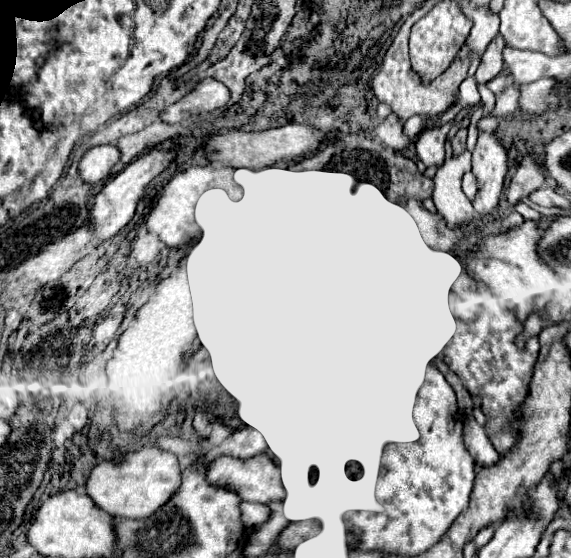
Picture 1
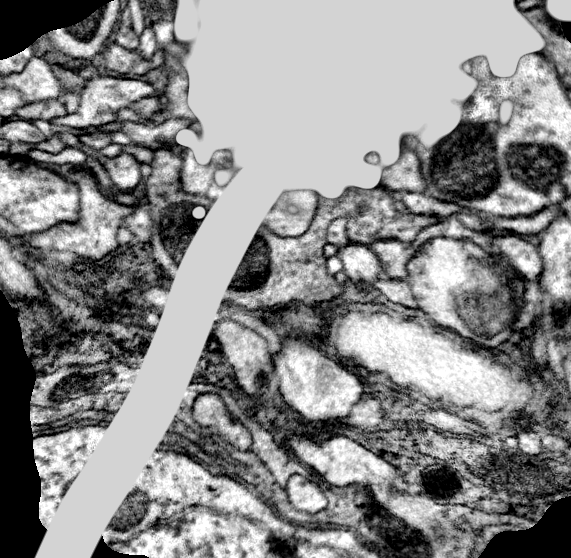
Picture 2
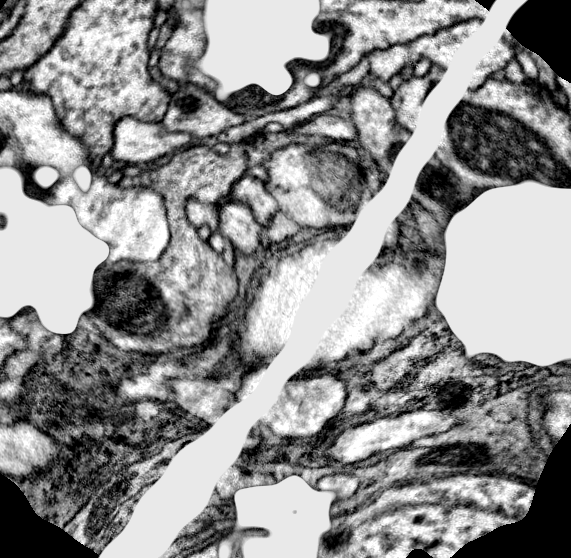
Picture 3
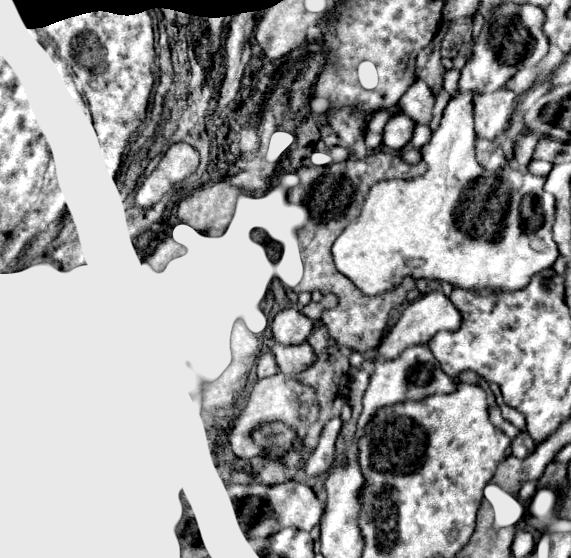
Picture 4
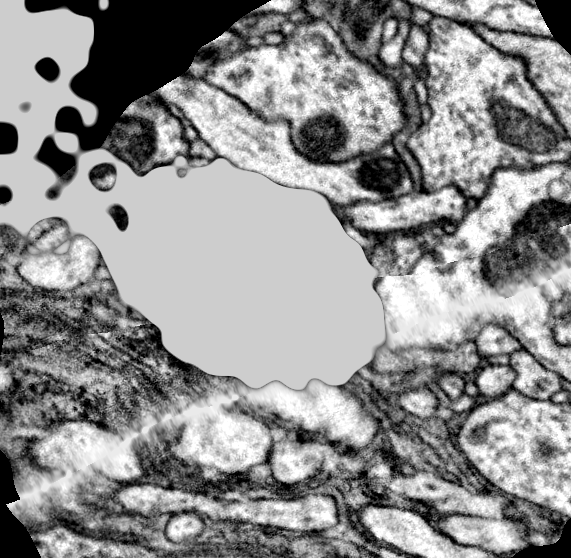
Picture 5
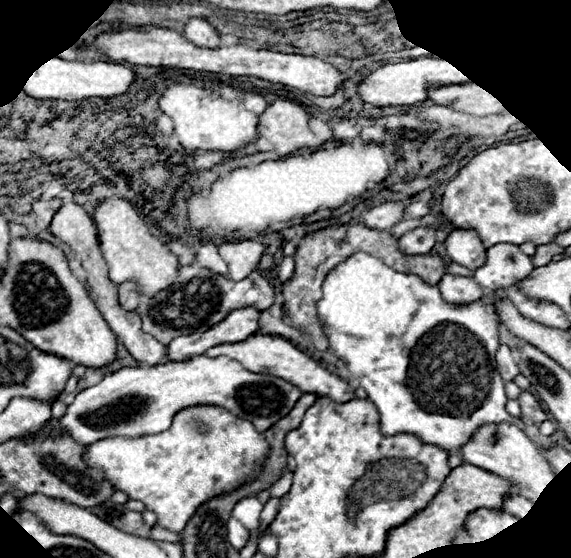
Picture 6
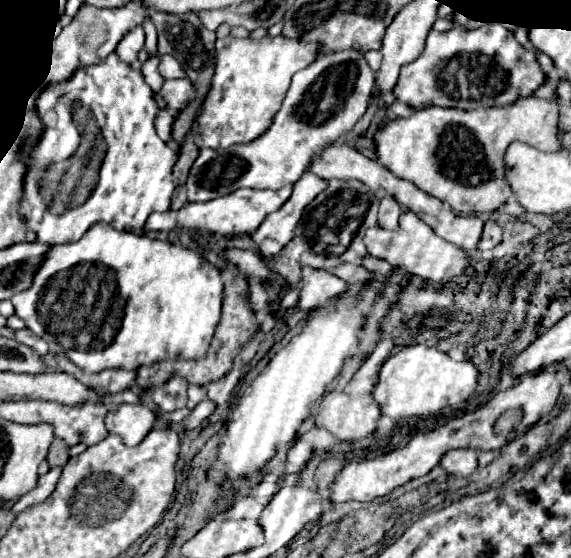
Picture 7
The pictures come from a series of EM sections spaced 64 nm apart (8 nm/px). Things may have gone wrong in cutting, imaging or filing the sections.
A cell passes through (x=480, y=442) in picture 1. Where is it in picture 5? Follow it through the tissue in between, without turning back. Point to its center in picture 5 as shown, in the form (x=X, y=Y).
(x=417, y=44)

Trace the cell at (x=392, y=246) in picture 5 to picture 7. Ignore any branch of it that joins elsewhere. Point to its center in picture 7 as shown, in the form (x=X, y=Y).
(x=237, y=326)

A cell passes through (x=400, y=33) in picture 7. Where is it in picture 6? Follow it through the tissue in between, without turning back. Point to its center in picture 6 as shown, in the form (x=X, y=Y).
(x=21, y=417)

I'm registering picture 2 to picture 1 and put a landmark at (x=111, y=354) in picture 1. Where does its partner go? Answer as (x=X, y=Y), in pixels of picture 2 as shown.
(x=478, y=414)

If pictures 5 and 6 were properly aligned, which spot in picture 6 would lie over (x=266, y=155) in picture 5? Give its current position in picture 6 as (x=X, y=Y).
(x=151, y=390)

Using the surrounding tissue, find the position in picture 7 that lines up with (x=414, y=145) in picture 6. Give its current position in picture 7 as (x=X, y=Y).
(x=229, y=475)

